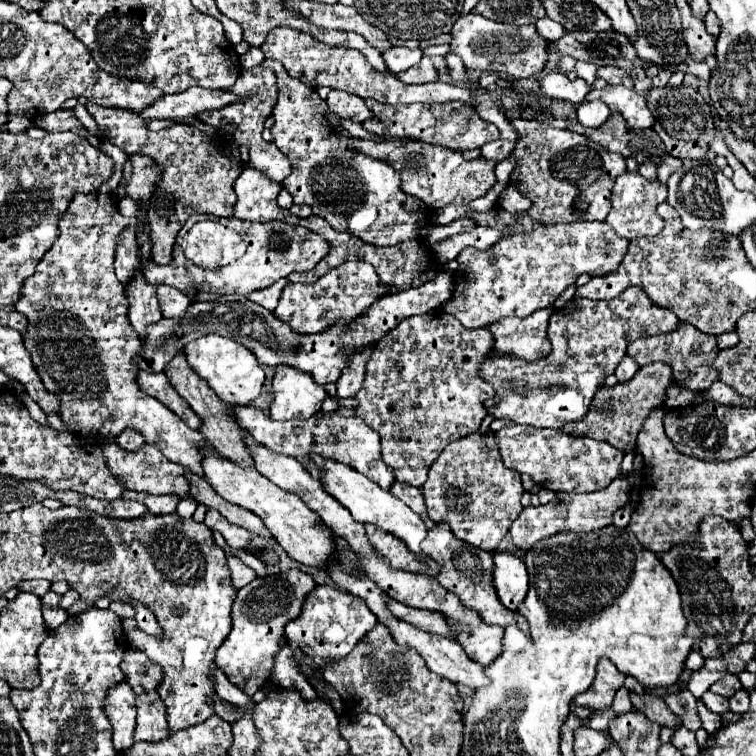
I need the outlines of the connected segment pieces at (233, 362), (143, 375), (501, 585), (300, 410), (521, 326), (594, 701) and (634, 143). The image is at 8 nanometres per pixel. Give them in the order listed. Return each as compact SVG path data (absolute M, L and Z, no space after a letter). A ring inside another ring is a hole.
M203 335L183 349L189 367L209 383L209 387L217 393L219 399L223 401L233 401L235 405L249 405L253 399L261 395L261 387L265 381L265 373L261 365L257 363L255 355L247 349L241 347L237 341L221 337L221 335Z
M139 369L137 373L137 383L141 387L141 391L145 391L147 395L155 397L157 401L161 401L163 405L167 405L173 413L177 413L191 429L197 429L199 425L199 417L193 413L193 409L187 405L187 401L183 397L179 397L179 393L173 389L173 385L169 383L169 379L165 377L165 373L147 373L143 369Z
M495 553L493 563L495 563L493 583L497 589L499 601L507 609L517 609L525 601L525 595L529 589L529 575L527 575L525 563L513 557L511 553Z
M279 365L275 371L273 391L275 391L275 395L273 395L273 403L271 403L269 411L271 411L271 419L279 419L279 421L309 419L321 409L321 403L325 401L325 389L321 385L317 385L309 373L293 369L293 367L285 367L285 365Z
M553 307L541 309L533 313L533 317L517 319L507 317L505 321L497 321L497 325L489 325L487 329L495 337L493 349L507 351L523 359L539 359L549 353L547 339L547 321Z
M601 659L597 663L597 675L593 679L593 685L585 693L577 695L573 701L575 705L587 707L591 711L607 709L611 707L619 687L623 687L623 681L625 681L625 675L617 667L613 667L611 661Z
M613 113L601 129L581 129L581 125L571 123L569 131L589 135L593 141L603 145L607 151L617 151L623 157L633 157L639 165L655 163L659 165L667 153L663 141L653 129L631 129L619 113Z

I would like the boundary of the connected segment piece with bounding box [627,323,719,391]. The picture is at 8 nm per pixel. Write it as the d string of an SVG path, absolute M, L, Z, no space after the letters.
M679 323L679 327L675 331L671 331L671 333L637 339L635 343L631 343L627 347L627 355L639 367L645 367L649 363L661 361L661 363L665 363L665 365L671 367L675 383L679 383L681 387L687 387L691 391L703 391L703 389L707 389L717 379L717 371L711 367L713 357L717 355L717 351L719 349L717 349L715 337L701 333L699 329L695 329L689 323Z

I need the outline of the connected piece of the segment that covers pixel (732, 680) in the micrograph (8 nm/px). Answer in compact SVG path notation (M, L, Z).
M725 675L723 679L715 681L715 683L709 687L711 693L723 695L723 697L733 697L739 689L741 689L741 683L739 683L739 679L737 679L735 675Z

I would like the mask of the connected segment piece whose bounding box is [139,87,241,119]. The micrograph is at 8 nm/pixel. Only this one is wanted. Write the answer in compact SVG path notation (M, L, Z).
M193 87L183 93L165 95L161 101L153 103L145 113L139 113L145 119L181 119L181 117L197 117L205 111L223 109L231 103L237 103L241 97L229 91L213 91Z

